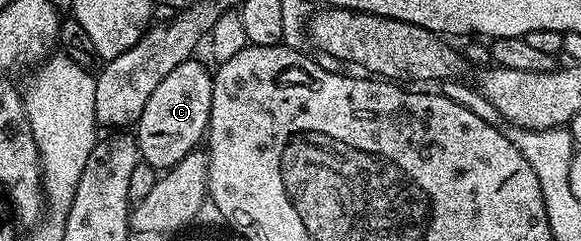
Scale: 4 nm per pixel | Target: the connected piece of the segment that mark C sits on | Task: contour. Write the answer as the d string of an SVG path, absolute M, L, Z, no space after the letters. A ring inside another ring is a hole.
M191 59L180 63L174 71L166 76L166 79L154 88L154 93L146 101L146 107L142 108L141 117L134 124L134 136L136 146L140 148L140 156L143 164L157 171L167 171L177 165L187 153L193 152L196 145L205 140L210 119L210 103L212 102L212 73L198 59Z

